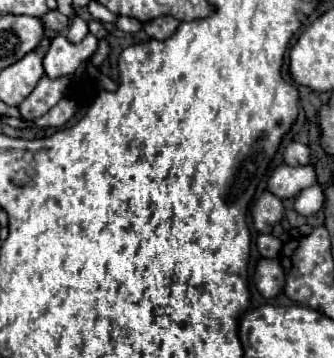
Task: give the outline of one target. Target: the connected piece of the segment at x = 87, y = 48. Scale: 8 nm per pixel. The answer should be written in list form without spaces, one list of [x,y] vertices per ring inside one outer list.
[[[88,33],[84,41],[78,45],[72,45],[66,37],[58,35],[52,39],[48,53],[44,53],[42,61],[44,71],[52,79],[72,75],[82,61],[90,59],[92,53],[96,53],[96,49],[98,49],[98,39],[92,33]]]

